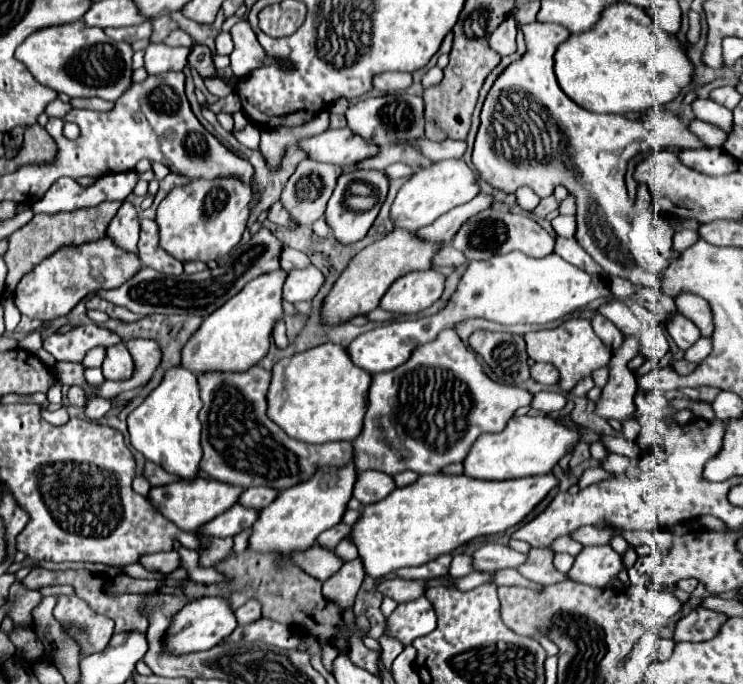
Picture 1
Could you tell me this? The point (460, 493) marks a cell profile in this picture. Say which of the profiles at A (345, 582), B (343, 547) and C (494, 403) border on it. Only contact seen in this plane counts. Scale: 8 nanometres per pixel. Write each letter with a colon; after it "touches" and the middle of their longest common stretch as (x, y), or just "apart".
A: touches (362, 564)
B: touches (354, 544)
C: touches (430, 473)

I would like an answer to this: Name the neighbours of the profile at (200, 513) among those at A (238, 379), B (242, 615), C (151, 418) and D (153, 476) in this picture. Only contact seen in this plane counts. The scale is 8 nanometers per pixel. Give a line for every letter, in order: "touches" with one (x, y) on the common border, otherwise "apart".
A: touches (227, 483)
B: apart
C: touches (187, 479)
D: touches (166, 484)

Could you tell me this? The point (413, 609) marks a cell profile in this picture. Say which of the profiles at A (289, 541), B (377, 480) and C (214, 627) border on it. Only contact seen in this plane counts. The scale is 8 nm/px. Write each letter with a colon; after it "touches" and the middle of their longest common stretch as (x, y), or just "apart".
A: apart
B: apart
C: apart

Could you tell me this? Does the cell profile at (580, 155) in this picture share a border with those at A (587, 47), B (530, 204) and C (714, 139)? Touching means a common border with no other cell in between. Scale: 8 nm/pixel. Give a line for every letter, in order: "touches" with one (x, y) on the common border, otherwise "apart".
A: touches (569, 96)
B: touches (529, 188)
C: touches (697, 136)

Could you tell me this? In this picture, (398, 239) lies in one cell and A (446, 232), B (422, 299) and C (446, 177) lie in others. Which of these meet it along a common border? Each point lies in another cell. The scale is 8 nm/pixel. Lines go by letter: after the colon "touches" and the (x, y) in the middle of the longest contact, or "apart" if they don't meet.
A: touches (428, 240)
B: touches (402, 276)
C: touches (405, 228)

